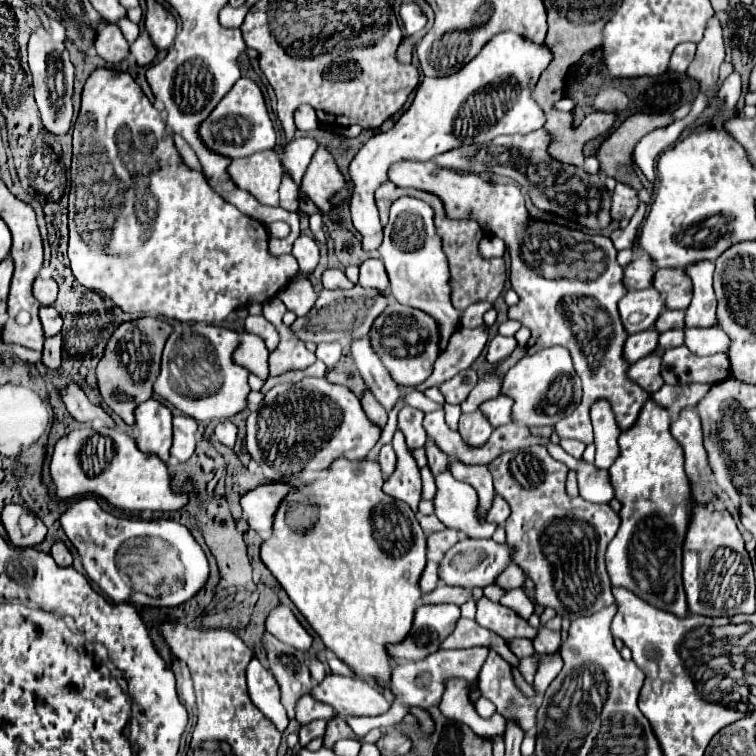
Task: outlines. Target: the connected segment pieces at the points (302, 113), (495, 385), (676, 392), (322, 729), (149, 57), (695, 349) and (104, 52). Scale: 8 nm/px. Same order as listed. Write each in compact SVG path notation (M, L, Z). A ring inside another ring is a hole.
M304 104L304 106L300 106L296 110L294 120L296 120L296 128L302 130L302 132L310 132L310 130L316 130L318 128L316 110L312 110L312 106L308 106L308 104Z
M490 370L490 372L476 384L476 388L468 394L468 398L460 404L462 414L474 412L484 400L490 400L490 398L494 398L496 394L500 394L500 378L494 378L494 376L492 376L492 370Z
M664 384L654 396L652 400L658 406L666 406L666 410L670 412L672 418L678 416L678 412L684 406L696 406L698 398L702 398L708 392L710 386L706 384L684 384L684 386L668 386Z
M316 720L316 722L304 724L300 728L300 744L306 746L314 738L324 738L324 734L326 734L326 722L324 720Z
M140 36L132 46L130 46L130 54L134 54L134 58L136 58L136 62L140 64L140 66L146 66L146 64L150 64L154 58L156 58L156 48L154 48L154 44L152 44L152 40L148 38L148 36Z
M720 326L710 328L684 328L684 344L696 356L710 356L716 352L728 352L728 336Z
M106 20L100 22L100 26L96 28L94 48L108 66L116 66L120 60L124 60L128 56L128 42L122 36L120 28Z

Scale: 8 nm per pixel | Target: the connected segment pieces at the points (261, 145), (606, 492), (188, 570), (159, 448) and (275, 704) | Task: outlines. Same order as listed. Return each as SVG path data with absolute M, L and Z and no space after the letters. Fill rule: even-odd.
M240 78L232 90L220 100L220 104L212 110L212 114L202 122L200 136L204 142L230 158L242 158L250 156L260 150L268 150L276 146L276 130L272 120L268 118L268 110L264 104L264 96L258 88L258 84L250 78Z
M548 444L546 448L552 456L556 456L556 460L564 462L570 470L576 472L580 496L584 496L588 502L609 503L614 498L614 490L610 488L607 470L599 470L594 464L588 464L584 460L576 460L570 454L566 454L564 450L562 452L554 450L554 444Z
M84 496L60 518L60 524L82 558L86 576L114 602L142 606L180 606L194 598L208 582L210 566L204 550L190 530L174 520L126 520L100 508L96 498ZM152 540L164 540L168 552L158 552ZM146 550L146 552L144 552Z
M146 400L136 410L136 446L144 454L156 454L156 458L168 464L168 450L172 446L172 412L158 400Z
M252 658L246 668L248 678L248 694L258 710L262 710L277 729L283 733L289 719L280 702L280 690L274 676L260 664L258 658Z

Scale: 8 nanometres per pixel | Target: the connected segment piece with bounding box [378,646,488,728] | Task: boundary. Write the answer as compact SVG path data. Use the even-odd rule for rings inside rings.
M468 648L468 650L438 650L436 654L428 656L422 662L404 662L398 664L392 670L392 682L390 688L396 696L396 700L392 702L392 708L380 716L380 726L378 728L392 728L396 726L404 714L408 714L410 706L418 706L418 708L430 708L430 706L438 706L446 688L446 682L452 678L460 678L468 684L468 690L476 688L476 678L480 674L480 666L484 664L488 656L488 648Z

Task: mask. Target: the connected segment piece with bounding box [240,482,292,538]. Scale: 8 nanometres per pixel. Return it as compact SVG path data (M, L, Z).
M268 482L262 484L250 492L246 492L240 498L240 506L242 506L242 514L248 522L248 526L252 530L258 530L258 534L262 534L264 538L270 536L272 530L272 516L280 504L280 500L284 498L286 492L290 492L290 486L278 484L278 482Z

